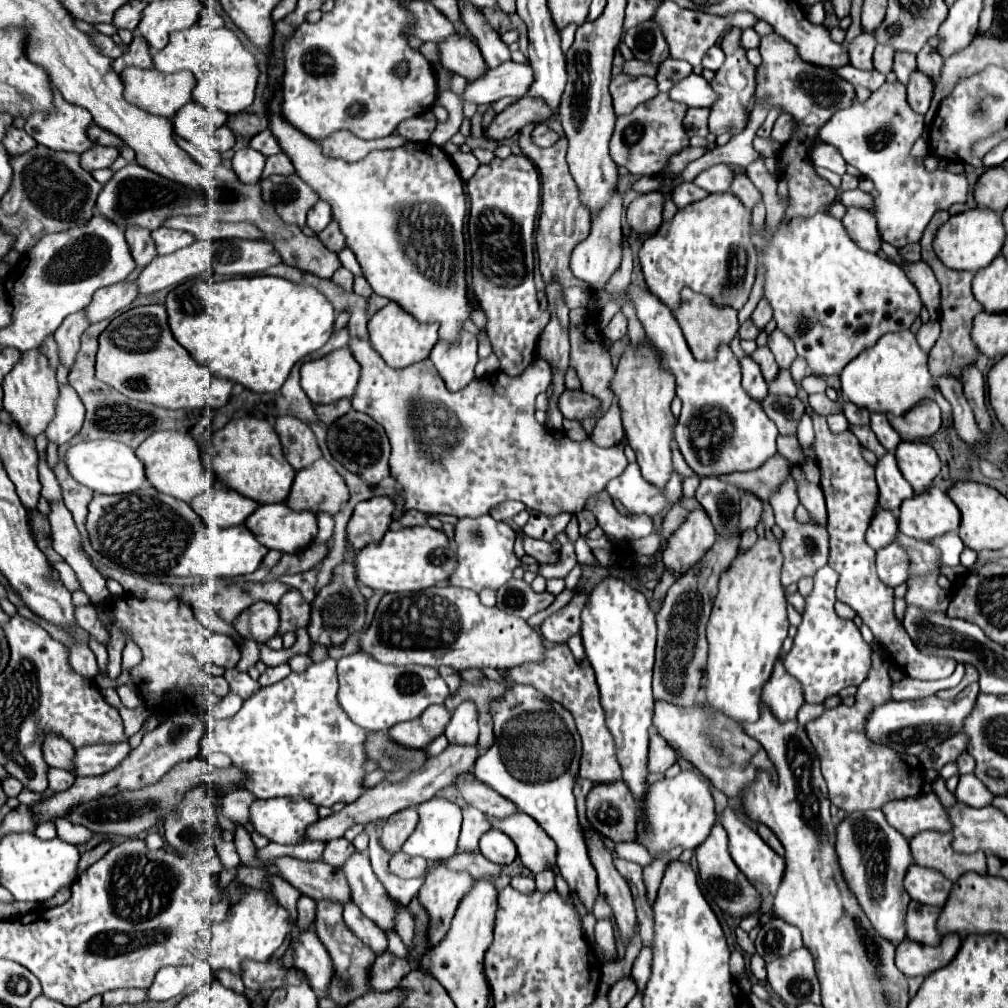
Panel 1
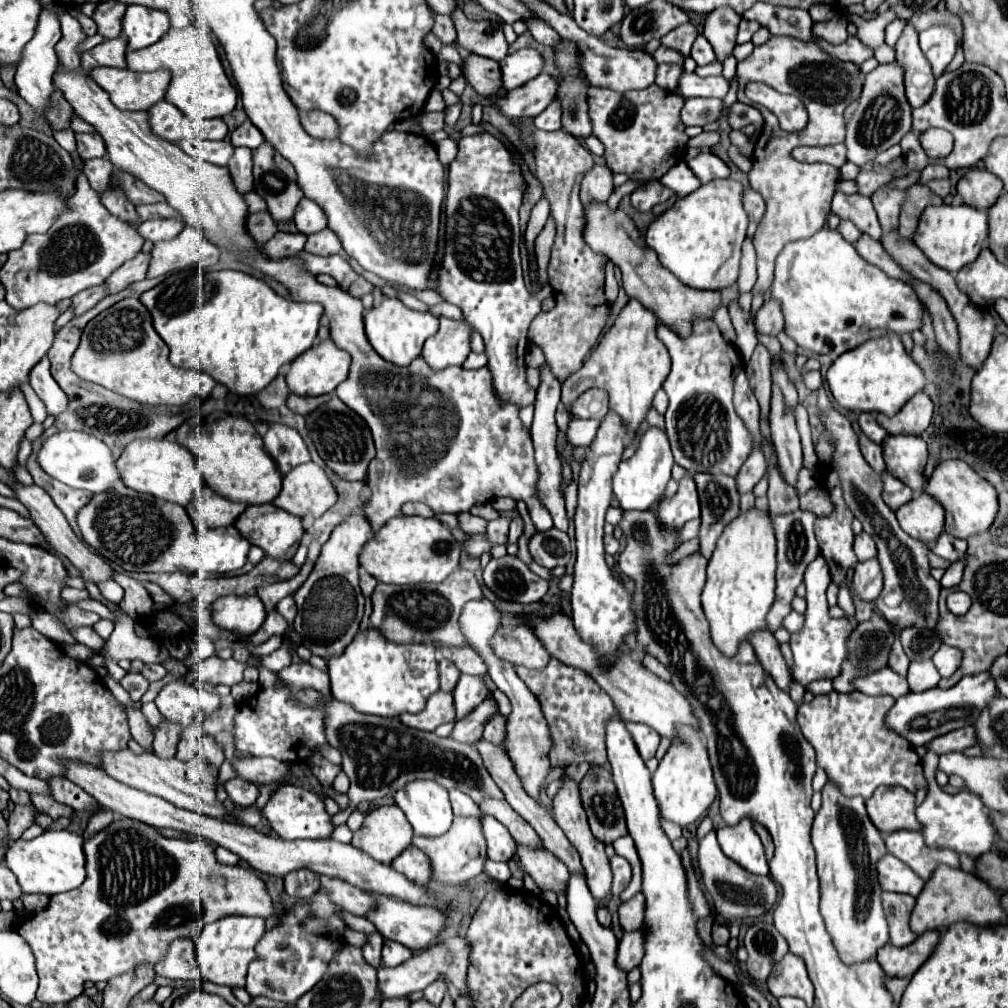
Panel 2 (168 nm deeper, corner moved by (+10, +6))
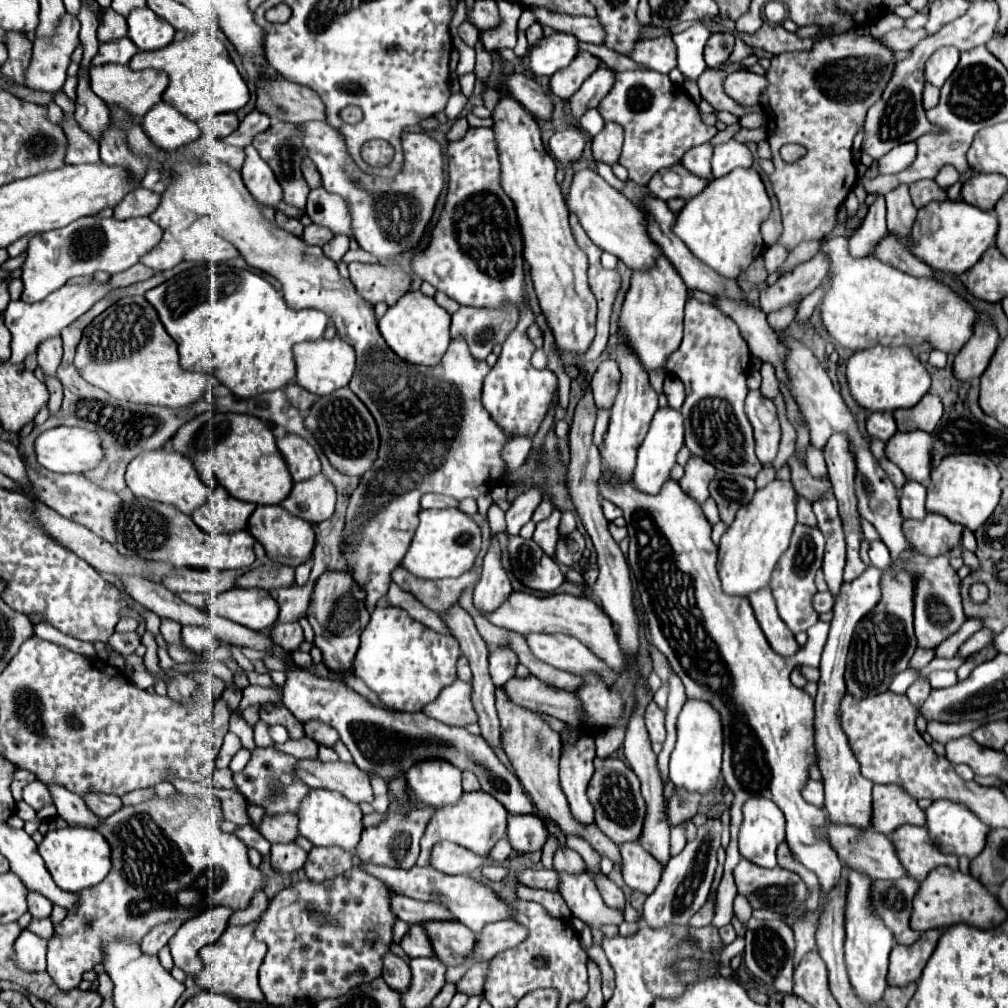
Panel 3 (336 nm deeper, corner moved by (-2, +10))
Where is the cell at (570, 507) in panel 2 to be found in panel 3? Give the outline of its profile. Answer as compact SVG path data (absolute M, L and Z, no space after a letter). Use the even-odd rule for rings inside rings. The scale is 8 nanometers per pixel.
M596 409L596 429L594 429L594 443L600 447L608 429L608 419L610 419L610 411L608 409Z

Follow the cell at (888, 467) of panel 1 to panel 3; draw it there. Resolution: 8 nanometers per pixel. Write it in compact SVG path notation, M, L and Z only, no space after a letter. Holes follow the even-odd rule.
M908 481L900 495L900 511L904 519L924 519L926 517L926 489L920 483Z

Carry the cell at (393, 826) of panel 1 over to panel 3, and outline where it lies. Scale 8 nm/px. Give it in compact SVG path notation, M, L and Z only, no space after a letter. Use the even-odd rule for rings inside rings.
M414 805L408 813L408 817L400 815L398 809L390 807L386 821L380 823L378 827L366 827L362 831L362 839L356 847L356 857L362 863L372 863L372 865L384 865L384 867L394 867L394 869L410 869L414 867L418 853L420 853L420 837L424 835L426 823L434 815L434 809L424 807L424 805Z

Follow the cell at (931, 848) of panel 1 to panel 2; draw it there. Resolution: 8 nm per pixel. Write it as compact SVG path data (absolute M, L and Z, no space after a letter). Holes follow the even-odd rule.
M894 831L886 839L886 847L892 855L902 859L922 879L928 879L938 865L960 867L958 853L950 849L932 849L924 843L920 831Z

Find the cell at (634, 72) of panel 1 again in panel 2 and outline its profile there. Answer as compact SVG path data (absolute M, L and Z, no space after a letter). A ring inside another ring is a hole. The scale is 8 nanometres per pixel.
M658 47L652 53L652 57L656 63L678 63L678 65L684 63L684 57L678 57L678 53L670 53L670 49L662 49L662 47Z

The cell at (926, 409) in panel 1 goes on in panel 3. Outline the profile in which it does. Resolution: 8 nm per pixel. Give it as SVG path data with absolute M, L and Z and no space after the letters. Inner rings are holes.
M926 393L916 407L894 411L898 431L922 429L926 433L932 433L940 421L940 417L942 417L942 401L930 393Z

